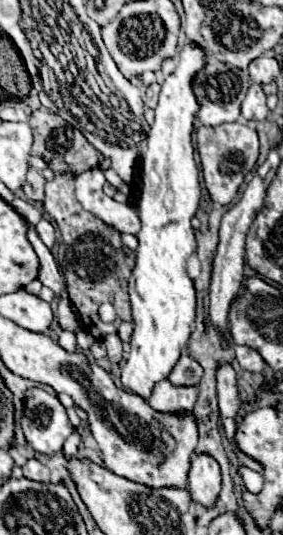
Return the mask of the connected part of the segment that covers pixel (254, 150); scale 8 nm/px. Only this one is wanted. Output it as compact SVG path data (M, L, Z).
M223 123L219 127L199 127L197 129L197 149L201 155L201 169L205 177L205 187L213 203L229 205L239 191L245 175L255 167L259 155L257 131L241 123Z

